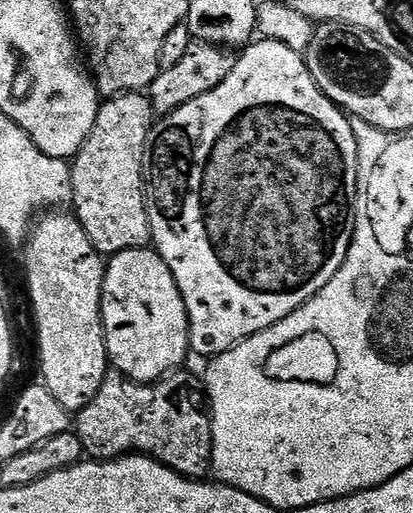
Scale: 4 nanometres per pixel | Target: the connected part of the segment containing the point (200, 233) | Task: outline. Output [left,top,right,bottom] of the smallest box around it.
[146,38,360,358]

